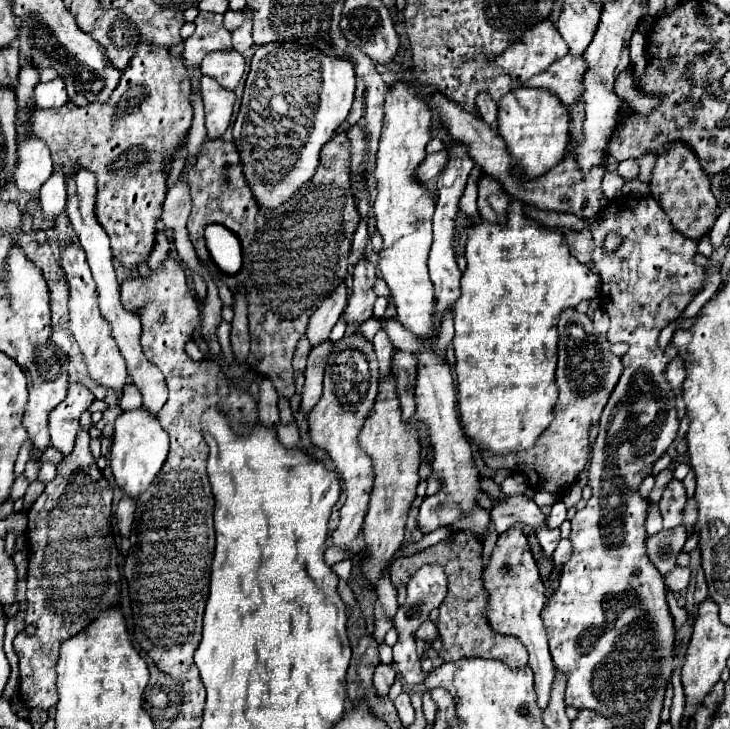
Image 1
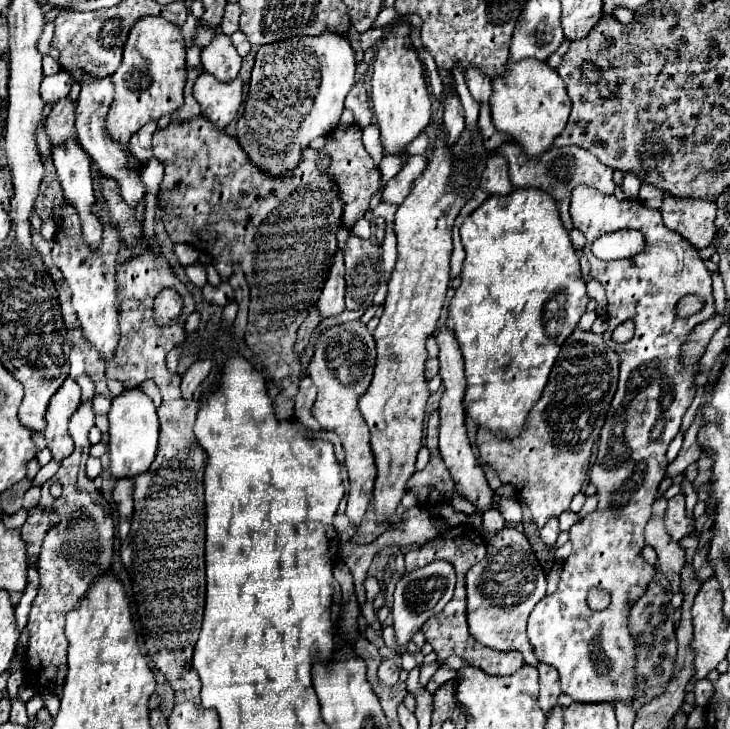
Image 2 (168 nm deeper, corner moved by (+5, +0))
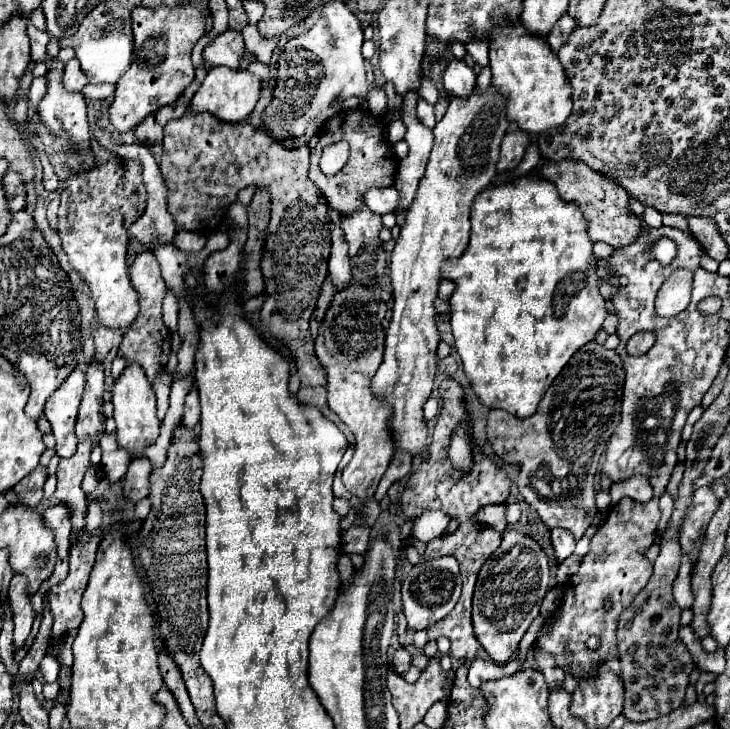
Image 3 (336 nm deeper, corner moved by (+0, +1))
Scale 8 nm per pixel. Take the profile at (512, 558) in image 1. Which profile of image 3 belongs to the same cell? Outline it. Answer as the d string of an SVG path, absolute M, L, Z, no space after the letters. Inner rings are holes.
M507 530L497 552L493 552L493 556L489 556L483 564L473 594L473 630L493 662L505 664L513 658L523 634L539 614L539 606L547 594L547 582L549 564L539 544L521 532ZM509 602L519 602L519 606ZM503 626L517 628L503 630Z

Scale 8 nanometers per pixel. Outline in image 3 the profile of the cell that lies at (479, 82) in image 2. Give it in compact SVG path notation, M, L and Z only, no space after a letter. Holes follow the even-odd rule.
M471 40L471 44L465 44L465 48L473 56L475 62L479 62L481 66L487 66L489 64L489 58L487 58L489 46L487 44L479 44L479 40Z

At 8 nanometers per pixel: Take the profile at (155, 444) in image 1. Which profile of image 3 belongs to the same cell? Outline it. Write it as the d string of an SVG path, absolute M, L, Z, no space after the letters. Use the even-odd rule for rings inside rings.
M127 364L121 376L113 384L113 406L115 406L115 422L117 422L117 444L127 450L131 456L145 454L145 448L151 446L159 436L159 420L155 414L155 392L139 364Z

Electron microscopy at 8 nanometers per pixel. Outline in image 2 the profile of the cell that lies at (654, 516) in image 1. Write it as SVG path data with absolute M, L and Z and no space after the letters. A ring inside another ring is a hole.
M658 497L652 505L652 517L646 523L644 537L646 543L652 545L658 553L658 569L666 573L672 591L680 591L680 571L684 569L684 549L674 541L666 529L664 529L664 511L666 511L666 499Z

